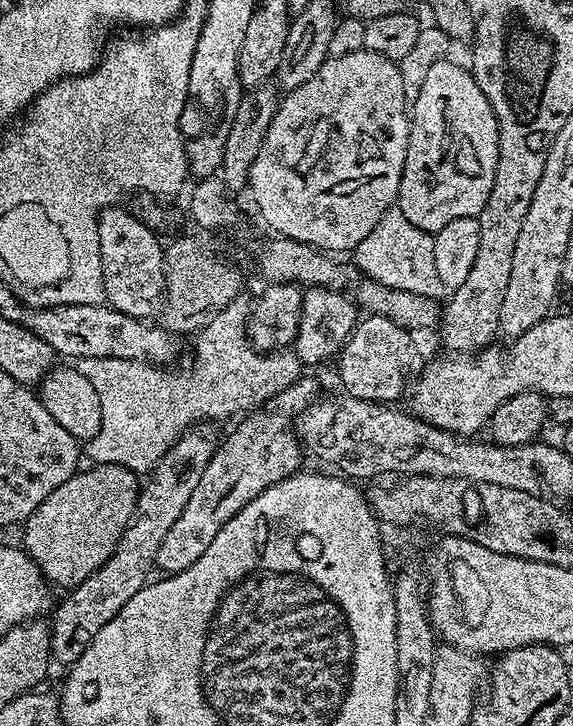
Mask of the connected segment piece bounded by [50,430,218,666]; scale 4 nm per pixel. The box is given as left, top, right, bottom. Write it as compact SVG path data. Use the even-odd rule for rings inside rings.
M189 430L180 435L166 450L163 458L156 463L155 468L147 477L148 484L146 480L140 491L140 497L136 500L136 515L132 517L131 524L122 534L111 558L98 570L94 570L94 574L90 574L90 578L83 580L77 588L71 589L65 595L68 597L61 604L59 601L55 605L54 611L51 613L52 620L50 619L52 660L55 663L71 666L74 662L78 662L78 658L82 658L82 654L86 654L86 646L90 646L90 642L94 642L98 630L102 630L102 626L106 626L106 622L110 622L110 618L114 618L114 614L118 614L118 610L122 610L122 606L126 606L126 602L130 602L130 598L134 598L134 594L138 594L138 590L142 590L145 584L149 583L150 577L153 575L151 572L154 572L156 551L158 546L162 546L162 538L166 538L170 526L174 526L174 522L178 522L178 517L182 514L186 502L190 502L190 494L194 494L195 488L198 487L198 478L202 478L202 470L206 470L210 458L218 447L217 441L215 439L212 441L210 433L196 431L200 430Z

